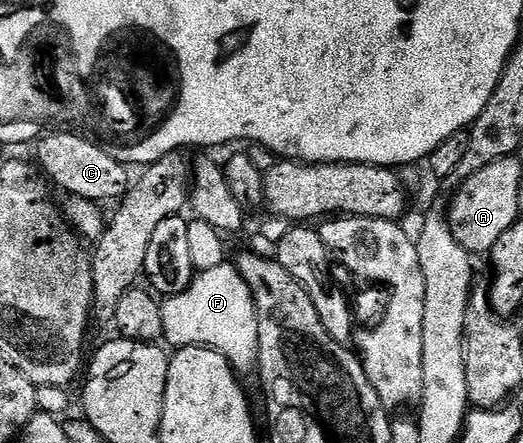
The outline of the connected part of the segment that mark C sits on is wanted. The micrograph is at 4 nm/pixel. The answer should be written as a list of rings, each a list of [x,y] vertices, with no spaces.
[[[71,130],[49,131],[47,135],[35,141],[34,148],[36,148],[37,160],[35,163],[39,171],[53,185],[56,183],[68,196],[77,196],[93,202],[105,202],[104,200],[116,202],[128,190],[129,169],[114,158],[110,158],[110,154],[106,154],[106,150],[102,150],[100,145],[83,140],[81,136],[74,135]]]

